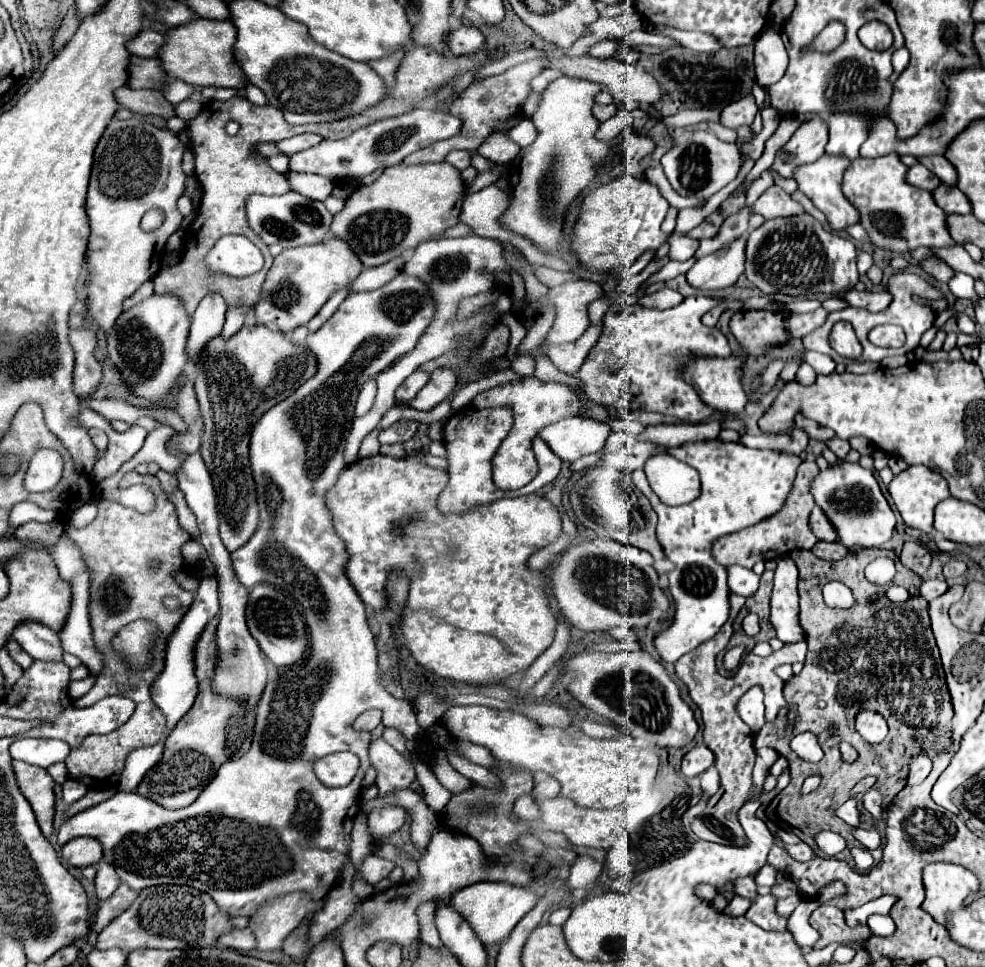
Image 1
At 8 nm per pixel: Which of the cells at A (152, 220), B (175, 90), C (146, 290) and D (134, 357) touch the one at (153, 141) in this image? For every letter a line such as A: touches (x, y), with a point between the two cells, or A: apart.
A: touches (145, 213)
B: apart
C: touches (133, 293)
D: touches (115, 322)

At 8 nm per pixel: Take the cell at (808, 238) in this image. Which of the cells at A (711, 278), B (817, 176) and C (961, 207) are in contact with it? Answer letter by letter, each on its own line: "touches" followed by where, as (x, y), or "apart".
A: touches (745, 254)
B: touches (834, 232)
C: apart

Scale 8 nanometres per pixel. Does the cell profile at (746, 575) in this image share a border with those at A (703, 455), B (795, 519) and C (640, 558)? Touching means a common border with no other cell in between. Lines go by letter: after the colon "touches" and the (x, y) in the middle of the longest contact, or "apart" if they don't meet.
A: touches (726, 580)
B: touches (739, 565)
C: apart

